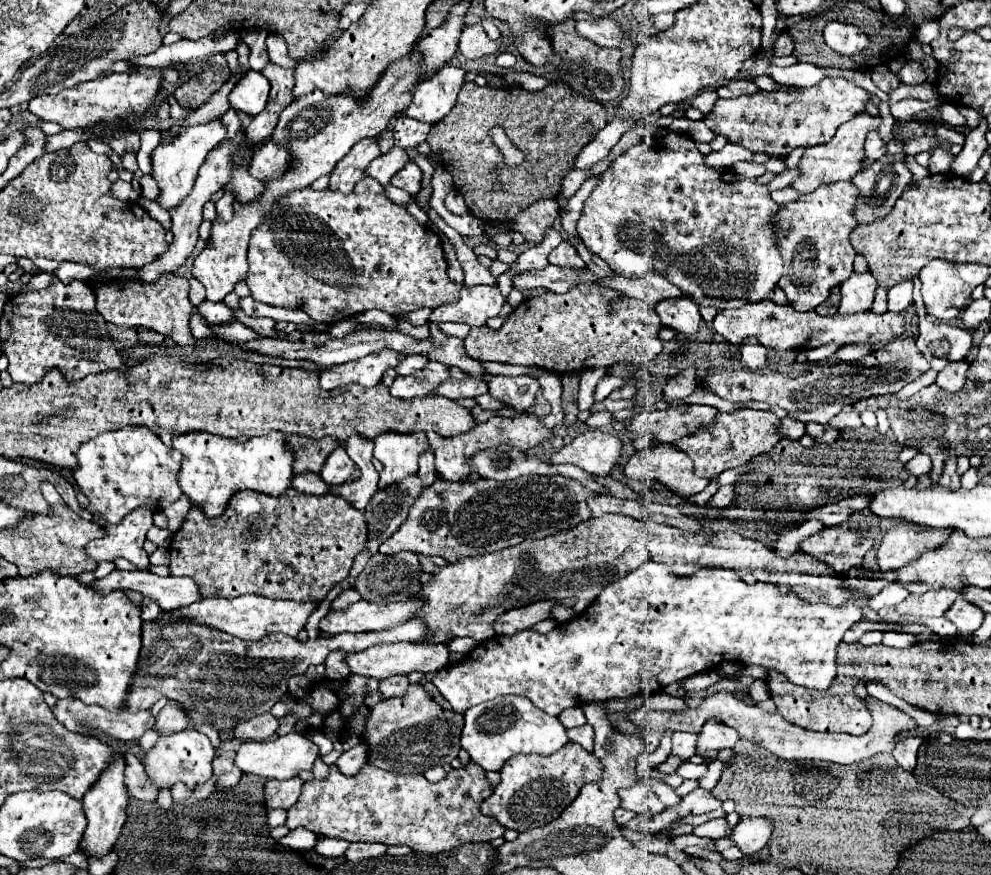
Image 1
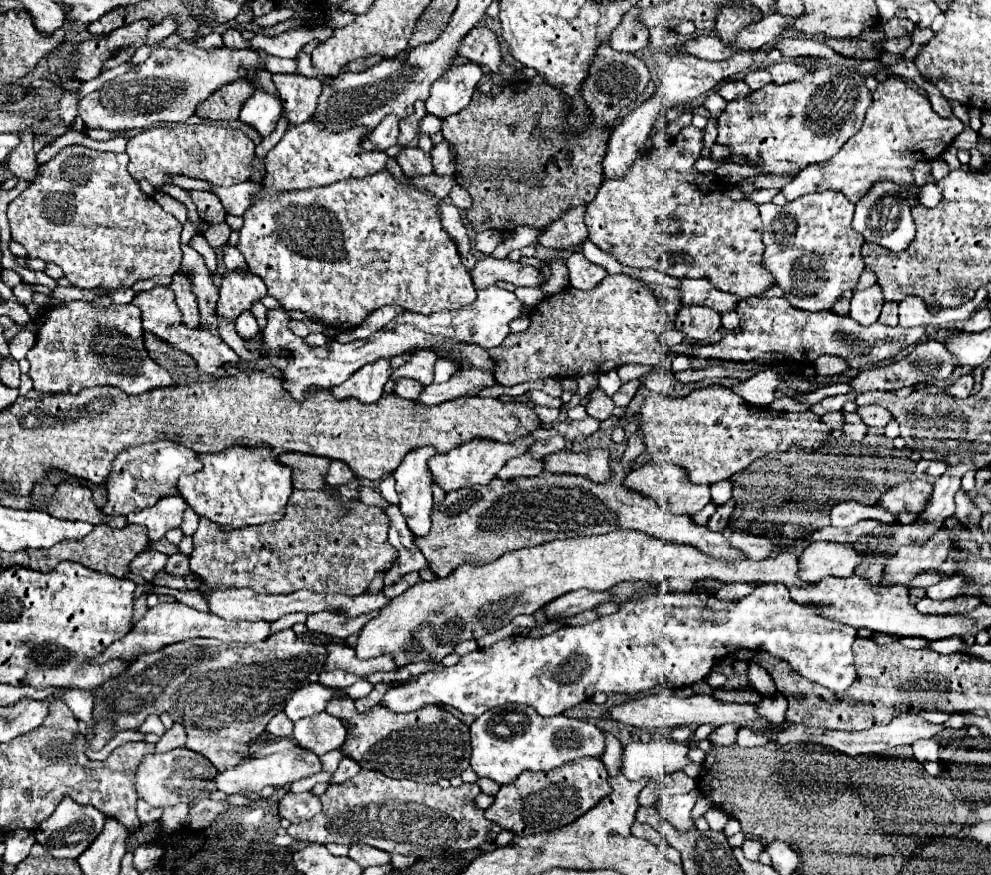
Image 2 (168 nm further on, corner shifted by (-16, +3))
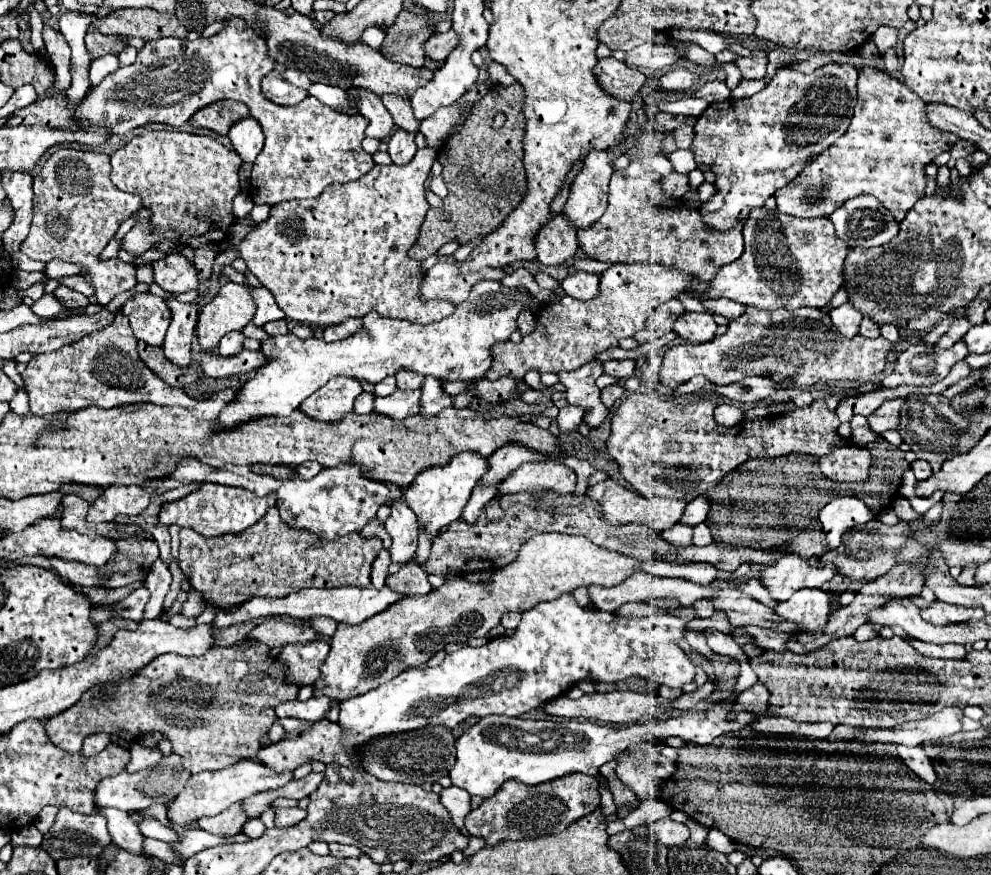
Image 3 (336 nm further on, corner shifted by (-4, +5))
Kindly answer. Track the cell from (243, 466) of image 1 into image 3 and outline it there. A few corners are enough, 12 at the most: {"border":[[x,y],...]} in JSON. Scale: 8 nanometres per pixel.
{"border":[[200,484],[164,504],[160,524],[204,538],[240,534],[276,494]]}

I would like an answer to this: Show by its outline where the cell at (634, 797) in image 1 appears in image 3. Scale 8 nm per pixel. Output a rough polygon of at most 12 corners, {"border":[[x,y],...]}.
{"border":[[670,818],[654,822],[652,830],[664,846],[682,846],[688,826]]}

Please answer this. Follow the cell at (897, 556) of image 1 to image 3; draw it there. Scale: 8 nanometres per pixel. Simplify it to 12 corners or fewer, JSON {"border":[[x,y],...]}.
{"border":[[900,564],[864,582],[858,596],[870,608],[892,598],[918,596],[924,578]]}

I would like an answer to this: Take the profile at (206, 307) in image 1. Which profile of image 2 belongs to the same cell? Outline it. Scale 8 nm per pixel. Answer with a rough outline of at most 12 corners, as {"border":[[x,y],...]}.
{"border":[[250,310],[236,318],[240,338],[252,338],[260,332]]}

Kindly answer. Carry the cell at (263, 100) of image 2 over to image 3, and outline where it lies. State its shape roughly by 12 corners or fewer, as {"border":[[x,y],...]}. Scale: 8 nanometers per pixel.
{"border":[[254,118],[236,122],[228,134],[234,152],[254,162],[264,134]]}

